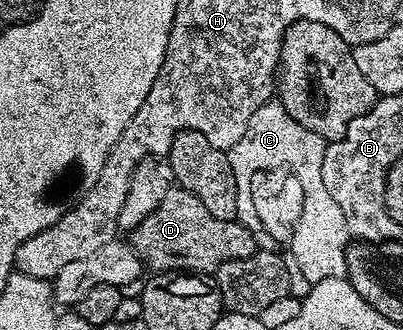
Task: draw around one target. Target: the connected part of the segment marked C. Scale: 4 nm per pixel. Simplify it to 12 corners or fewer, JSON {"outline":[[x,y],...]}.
{"outline":[[279,101],[228,152],[241,193],[260,170],[300,179],[295,270],[311,285],[347,272],[342,209],[324,195],[326,141]]}

